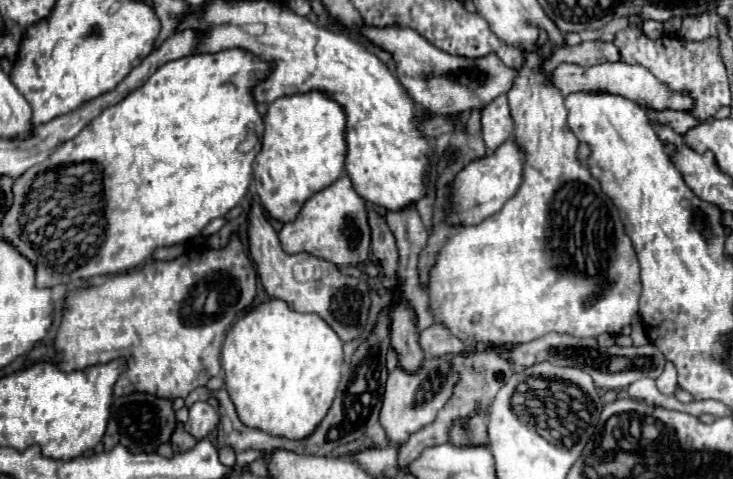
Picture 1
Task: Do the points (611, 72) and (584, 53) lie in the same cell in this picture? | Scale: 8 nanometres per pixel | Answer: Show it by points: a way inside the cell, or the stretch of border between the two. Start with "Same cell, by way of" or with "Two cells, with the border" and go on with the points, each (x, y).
Two cells, with the border (551, 73), (562, 63), (591, 67), (601, 65), (602, 63), (617, 63), (621, 60)

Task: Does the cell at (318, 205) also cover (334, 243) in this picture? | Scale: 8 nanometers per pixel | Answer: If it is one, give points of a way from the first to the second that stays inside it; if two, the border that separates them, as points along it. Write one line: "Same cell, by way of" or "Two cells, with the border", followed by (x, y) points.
Same cell, by way of (334, 220)

